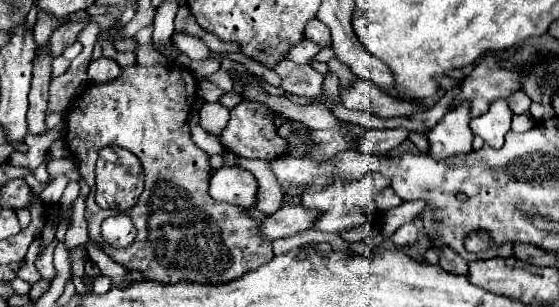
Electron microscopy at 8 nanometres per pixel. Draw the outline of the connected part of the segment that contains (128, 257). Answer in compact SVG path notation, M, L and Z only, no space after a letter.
M141 64L121 66L121 76L105 82L105 84L89 84L81 98L75 100L73 110L67 112L67 148L75 156L75 162L79 166L79 174L85 178L85 182L91 188L91 194L87 198L87 210L85 218L89 224L89 236L101 244L103 248L103 236L101 236L101 222L111 214L111 210L103 210L95 202L95 162L99 150L107 146L119 146L129 152L133 152L145 172L145 190L137 200L137 206L133 206L127 214L137 228L135 242L129 248L115 250L113 246L103 248L105 254L109 254L117 264L129 268L129 270L141 270L143 278L147 280L161 280L161 282L179 282L179 280L191 280L191 282L209 282L209 284L221 284L235 280L243 276L247 270L255 270L263 262L269 262L273 258L271 242L259 236L259 222L251 220L241 208L233 204L223 204L213 200L207 194L209 178L211 178L211 166L209 156L197 148L191 140L189 126L187 126L187 114L195 102L197 96L197 80L187 72L185 68L167 68L163 64L149 66L149 70Z

